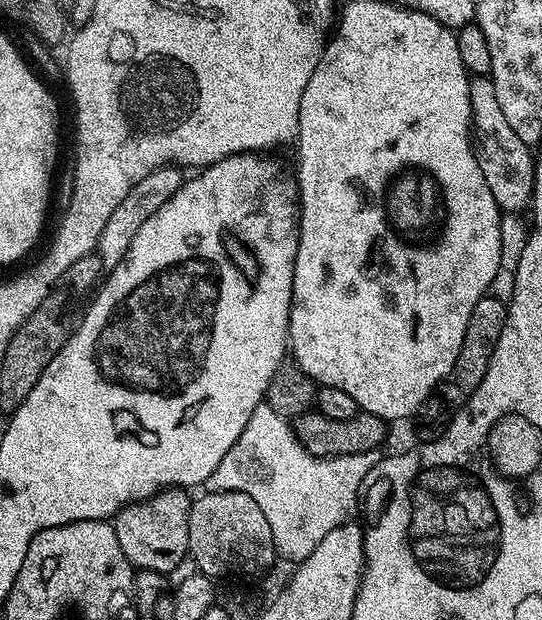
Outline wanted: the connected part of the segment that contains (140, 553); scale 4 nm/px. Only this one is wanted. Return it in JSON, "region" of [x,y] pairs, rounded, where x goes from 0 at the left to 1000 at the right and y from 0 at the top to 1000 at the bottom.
{"region":[[[303,787],[268,806],[225,819],[205,844],[220,882],[253,919],[310,926],[349,895],[349,816],[352,800],[338,787]]]}

